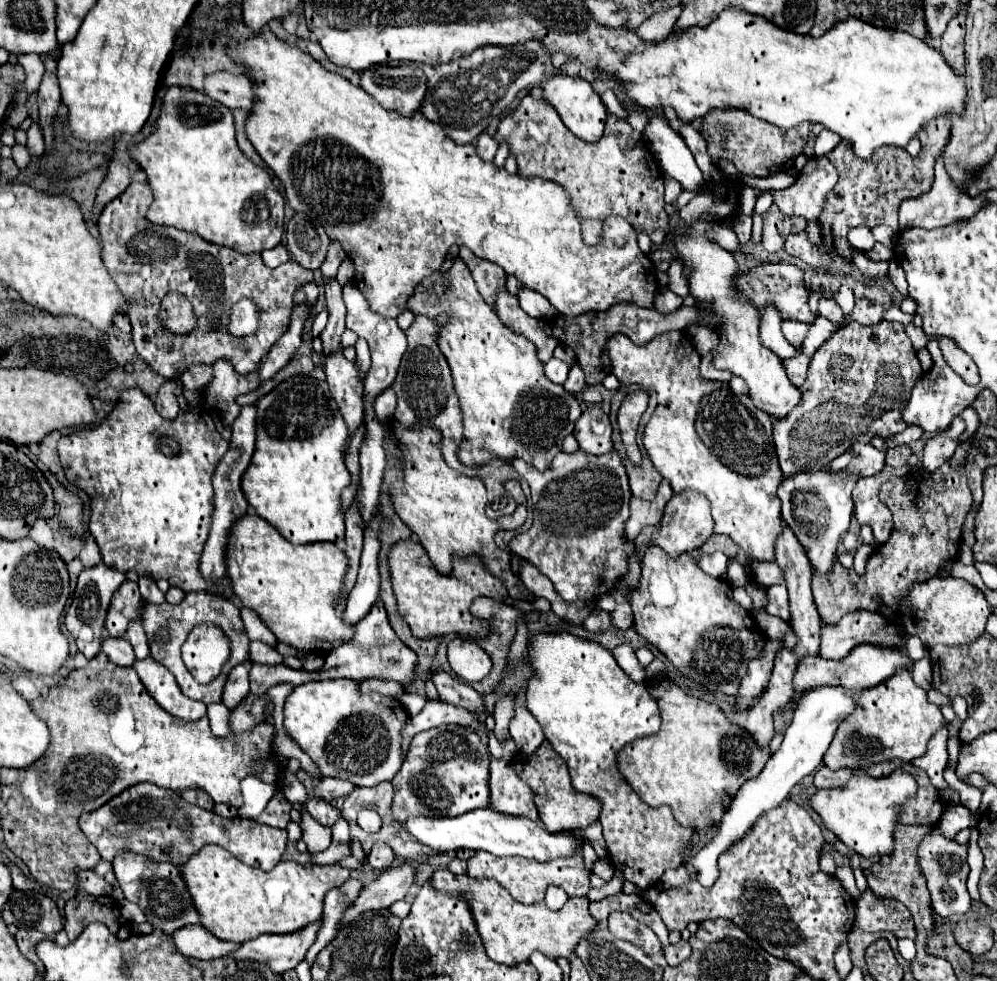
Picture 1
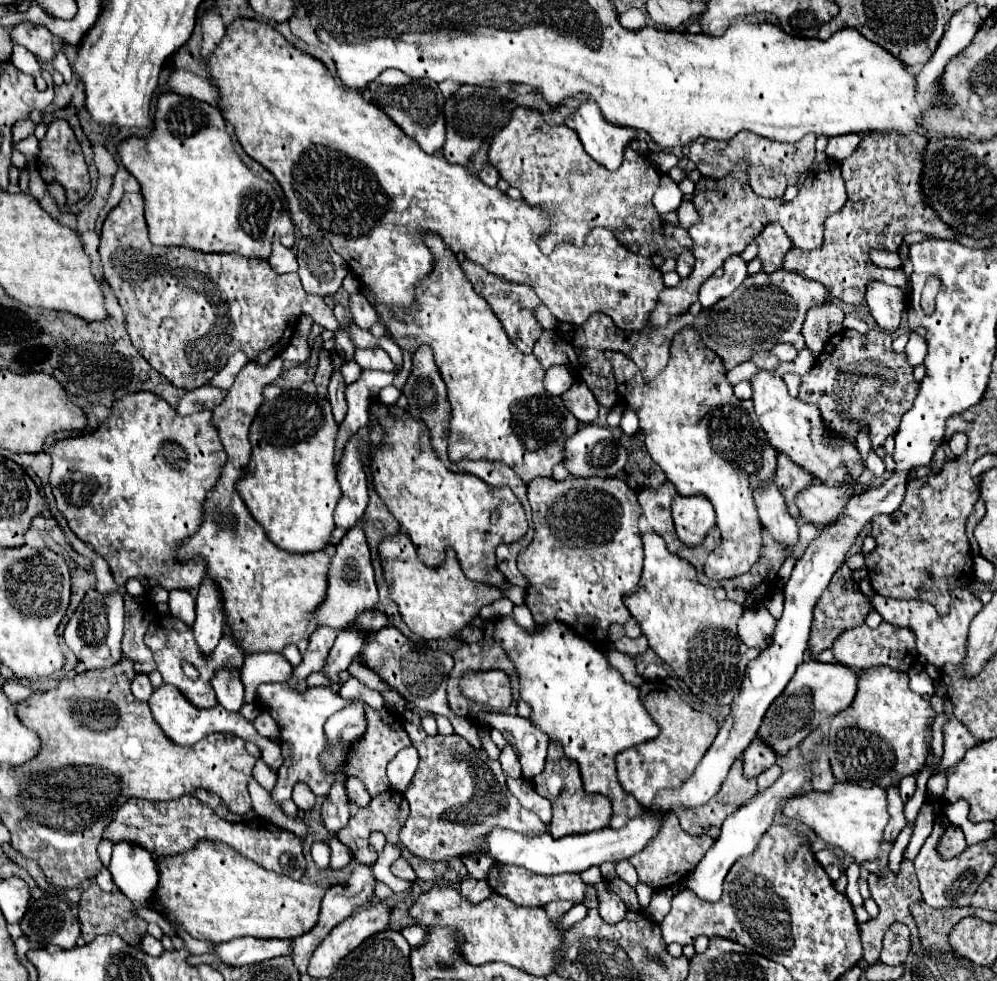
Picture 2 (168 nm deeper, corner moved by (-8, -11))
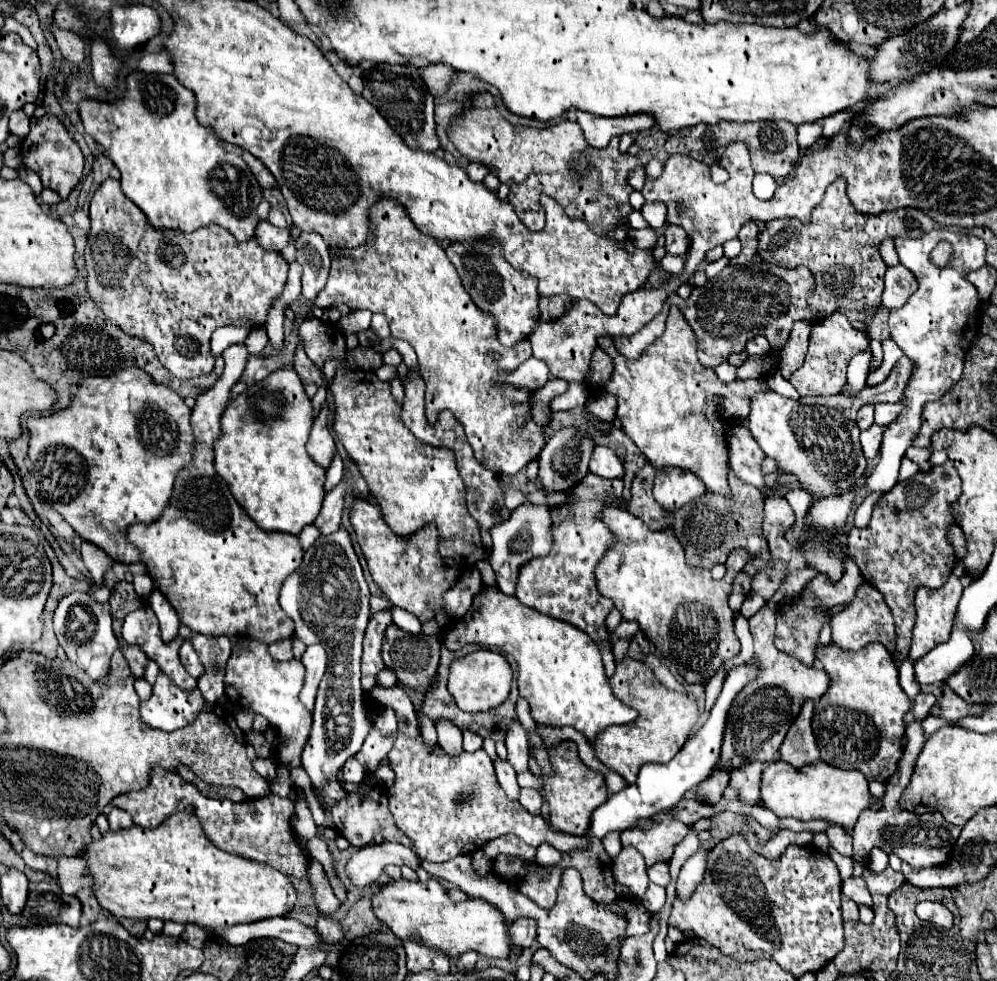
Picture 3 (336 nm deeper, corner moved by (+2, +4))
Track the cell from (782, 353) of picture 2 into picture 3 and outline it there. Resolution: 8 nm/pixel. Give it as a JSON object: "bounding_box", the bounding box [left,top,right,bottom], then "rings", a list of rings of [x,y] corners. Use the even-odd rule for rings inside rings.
{"bounding_box":[745,337,771,355],"rings":[[[755,337],[753,341],[749,341],[749,345],[745,349],[747,349],[749,355],[765,355],[765,353],[771,351],[771,347],[769,347],[765,337]]]}

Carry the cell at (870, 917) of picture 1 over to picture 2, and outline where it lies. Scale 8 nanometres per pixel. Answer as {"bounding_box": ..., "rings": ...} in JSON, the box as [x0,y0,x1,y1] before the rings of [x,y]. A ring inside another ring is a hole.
{"bounding_box":[881,924,911,964],"rings":[[[893,924],[885,938],[883,938],[883,950],[881,950],[881,962],[883,964],[903,964],[911,946],[909,928],[905,924]]]}

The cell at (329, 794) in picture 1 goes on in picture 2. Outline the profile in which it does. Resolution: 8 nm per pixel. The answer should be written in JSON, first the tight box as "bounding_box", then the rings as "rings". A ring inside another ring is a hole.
{"bounding_box":[345,776,371,806],"rings":[[[355,776],[347,778],[345,782],[345,788],[347,788],[347,796],[349,796],[349,802],[357,804],[357,806],[367,806],[371,800],[369,800],[369,792],[365,790],[365,784],[359,782]]]}

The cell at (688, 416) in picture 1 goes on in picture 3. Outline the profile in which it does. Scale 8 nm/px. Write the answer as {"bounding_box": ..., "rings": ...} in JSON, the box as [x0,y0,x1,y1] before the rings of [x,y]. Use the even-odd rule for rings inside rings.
{"bounding_box":[597,307,765,497],"rings":[[[677,307],[669,311],[665,333],[647,347],[637,361],[625,359],[613,347],[611,337],[599,337],[597,341],[615,363],[613,377],[605,389],[617,397],[617,417],[621,419],[623,431],[633,439],[649,463],[655,469],[691,469],[705,483],[709,493],[731,497],[727,483],[727,431],[733,421],[747,419],[749,397],[759,387],[765,387],[765,383],[755,379],[723,383],[713,369],[703,367],[697,359],[695,333]]]}

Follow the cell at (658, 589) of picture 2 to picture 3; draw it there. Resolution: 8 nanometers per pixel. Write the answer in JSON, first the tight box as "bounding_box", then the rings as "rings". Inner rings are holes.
{"bounding_box":[595,507,741,683],"rings":[[[607,507],[601,517],[615,531],[617,545],[595,569],[599,593],[615,601],[625,621],[639,623],[639,629],[687,683],[709,683],[723,661],[741,651],[733,633],[735,613],[727,605],[735,571],[713,581],[707,569],[685,563],[683,547],[671,531],[651,531],[625,507]]]}

